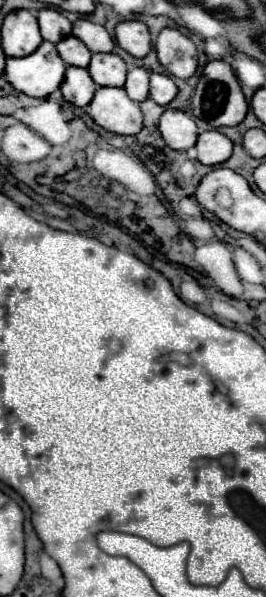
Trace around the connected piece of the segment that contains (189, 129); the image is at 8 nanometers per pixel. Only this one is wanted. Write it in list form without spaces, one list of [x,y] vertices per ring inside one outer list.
[[[167,109],[161,115],[159,131],[165,143],[175,151],[187,151],[197,143],[197,135],[199,135],[195,121],[185,111],[177,111],[177,109]]]

